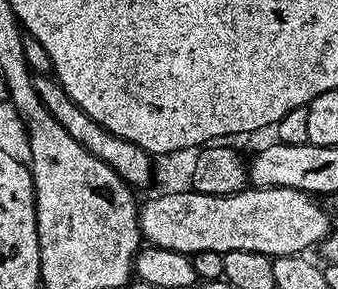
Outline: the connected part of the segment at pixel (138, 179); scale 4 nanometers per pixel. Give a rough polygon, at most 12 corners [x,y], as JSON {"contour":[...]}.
{"contour":[[34,74],[48,112],[134,189],[154,182],[153,159],[71,101],[56,78]]}

